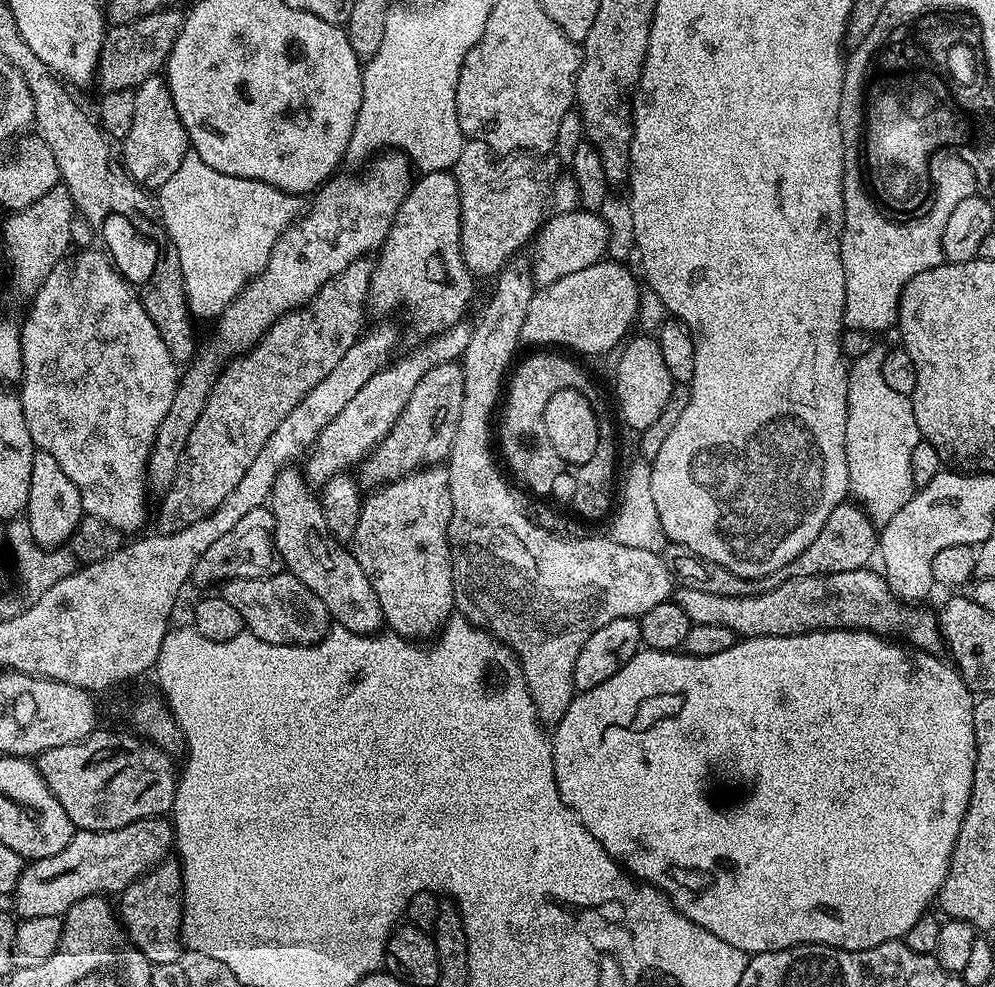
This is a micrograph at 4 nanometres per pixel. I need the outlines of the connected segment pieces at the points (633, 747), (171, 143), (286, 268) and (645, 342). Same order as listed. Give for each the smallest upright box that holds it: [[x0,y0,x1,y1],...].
[[550,632,976,954],[122,75,190,190],[148,150,414,493],[614,334,674,434]]

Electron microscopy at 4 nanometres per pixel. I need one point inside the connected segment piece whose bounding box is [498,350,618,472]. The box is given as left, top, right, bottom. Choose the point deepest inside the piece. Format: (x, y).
(537, 376)

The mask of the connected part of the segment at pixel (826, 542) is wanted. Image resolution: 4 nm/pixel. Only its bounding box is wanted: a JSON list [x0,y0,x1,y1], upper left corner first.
[662,502,878,598]

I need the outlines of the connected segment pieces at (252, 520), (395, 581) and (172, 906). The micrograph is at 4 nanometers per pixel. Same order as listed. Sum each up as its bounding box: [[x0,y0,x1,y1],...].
[[192,506,278,585],[350,466,456,641],[118,862,184,966]]

